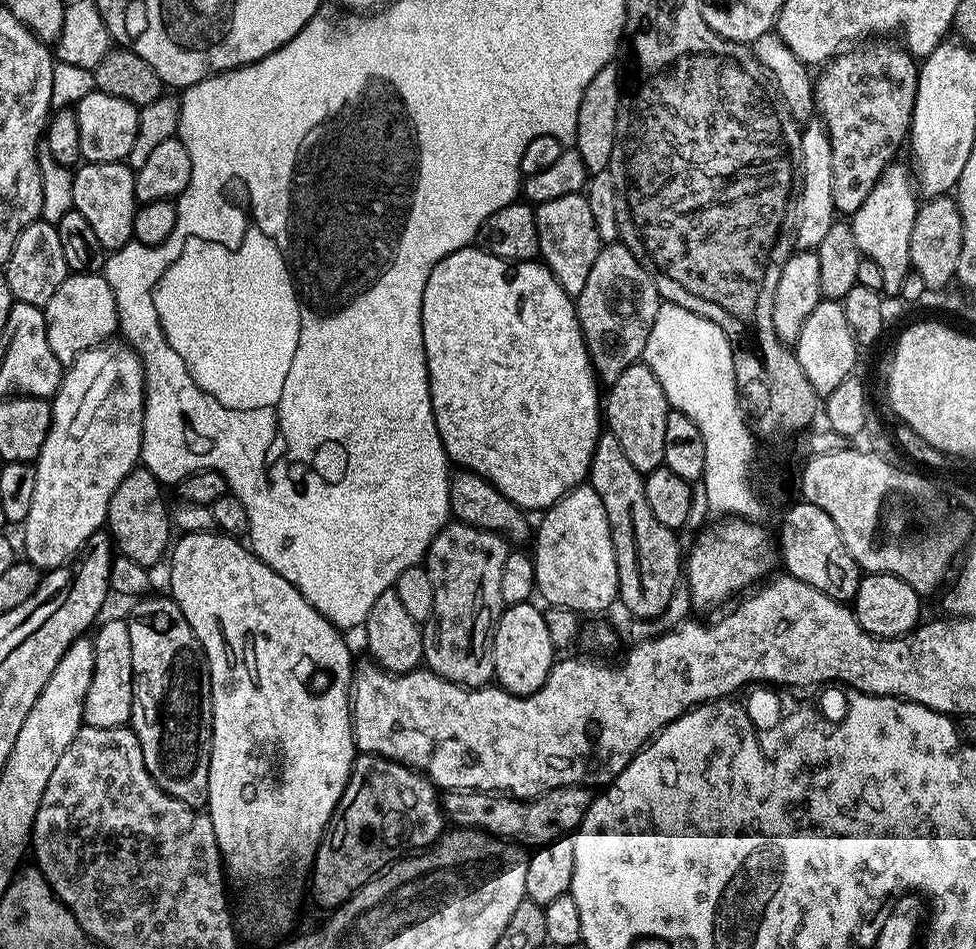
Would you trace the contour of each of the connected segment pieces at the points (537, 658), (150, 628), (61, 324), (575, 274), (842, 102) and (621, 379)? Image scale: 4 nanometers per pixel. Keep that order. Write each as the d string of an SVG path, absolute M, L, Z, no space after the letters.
M532 602L509 604L501 611L496 622L496 635L492 637L492 653L496 667L495 683L515 696L532 696L548 680L558 650L550 642L543 611Z
M164 596L141 599L136 608L140 616L128 620L132 647L132 718L130 727L142 746L146 770L166 794L193 806L200 806L208 798L208 775L212 753L212 687L208 660L198 638L186 622L175 600Z
M94 272L69 274L43 309L50 350L54 350L54 358L58 358L62 366L71 366L86 350L109 343L118 332L114 290L110 290L103 275Z
M575 192L566 194L566 198L553 198L551 202L535 205L536 225L538 226L539 259L548 268L554 278L566 290L566 294L576 297L586 287L586 278L590 275L590 266L598 258L602 241L598 226L594 226L594 213L590 211L587 195Z
M864 42L841 52L839 56L833 56L823 65L821 72L824 73L814 80L816 110L824 129L828 131L834 154L834 206L840 214L854 213L862 202L866 202L870 190L874 190L885 168L897 159L896 151L903 144L905 147L910 136L918 86L918 64L907 51L899 52L892 44L880 43L884 42Z
M637 362L626 366L626 370L618 374L607 391L602 404L602 416L607 431L612 432L622 445L622 454L630 458L630 466L642 474L661 467L666 450L666 418L670 415L670 405L662 390L662 382L654 378L647 364Z

